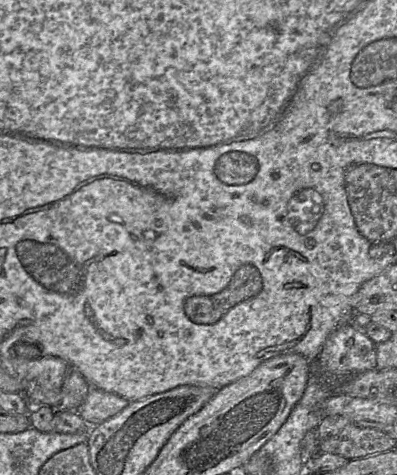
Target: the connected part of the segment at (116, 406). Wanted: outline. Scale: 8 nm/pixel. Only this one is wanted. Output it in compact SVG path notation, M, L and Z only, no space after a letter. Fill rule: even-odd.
M91 387L77 412L87 424L97 426L120 413L128 403L128 400L117 394Z

